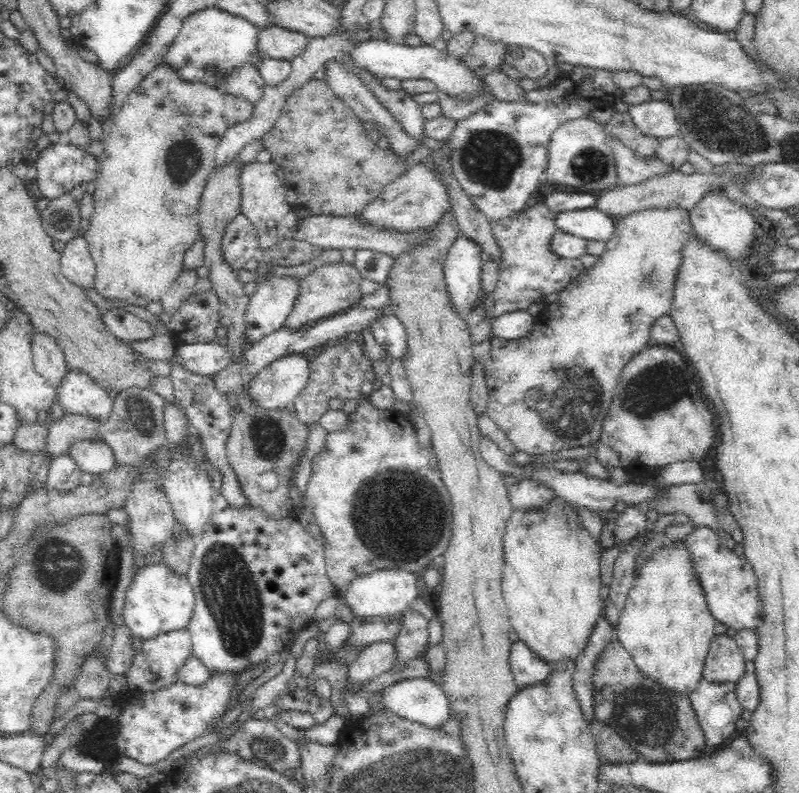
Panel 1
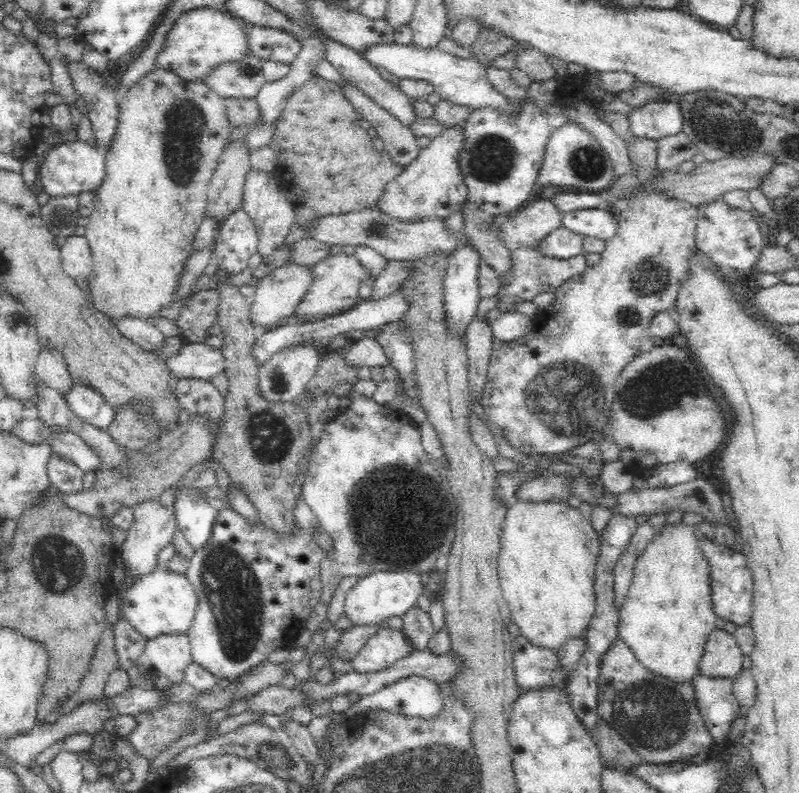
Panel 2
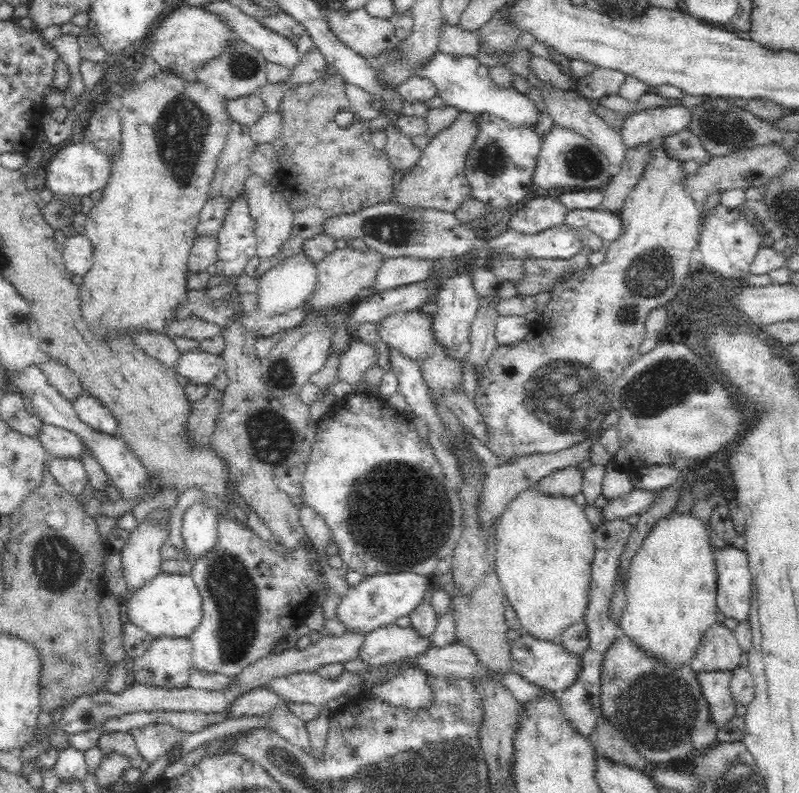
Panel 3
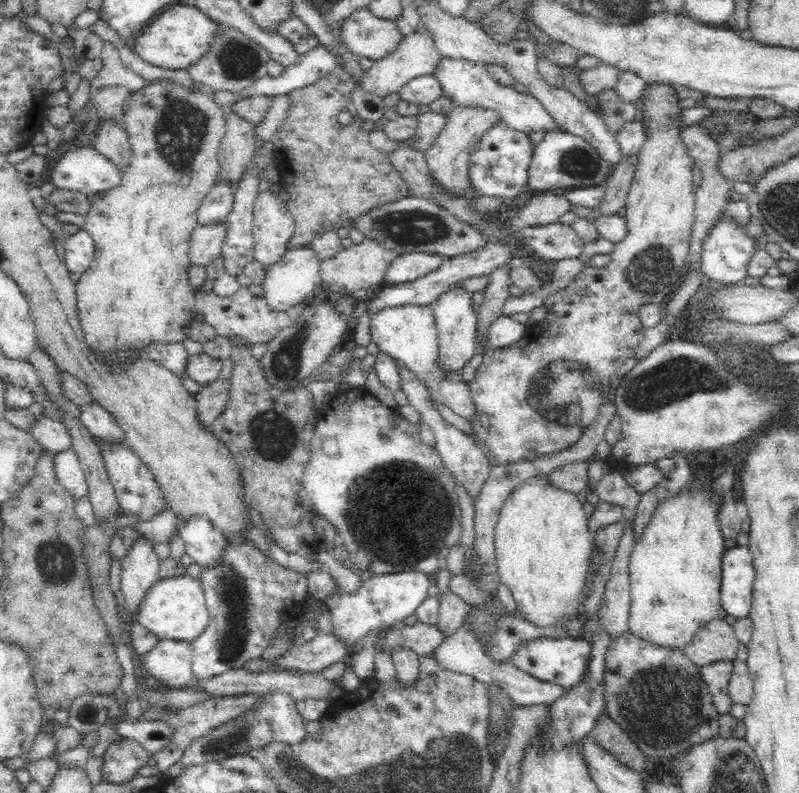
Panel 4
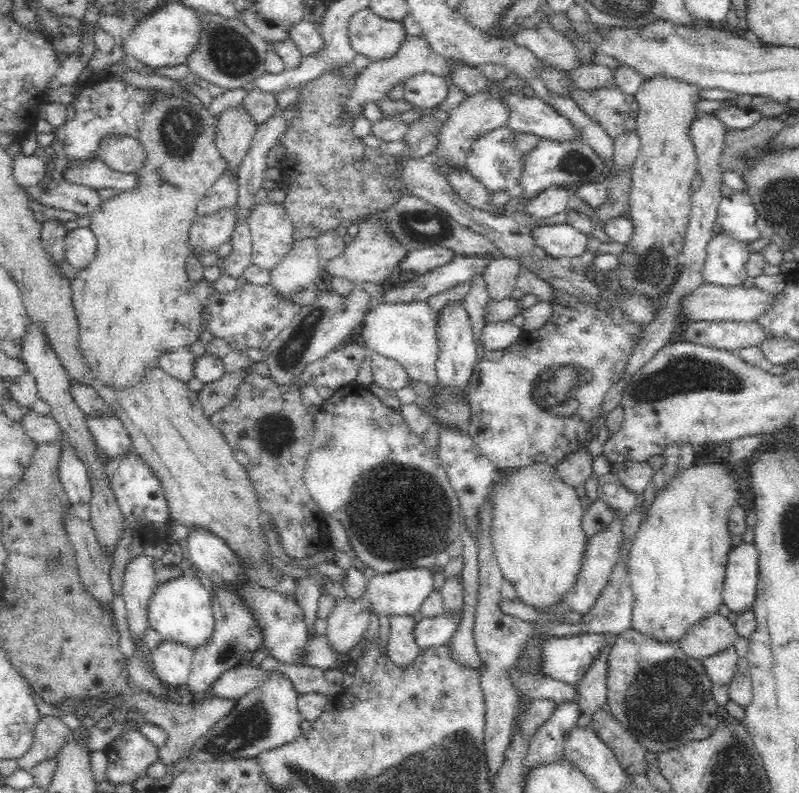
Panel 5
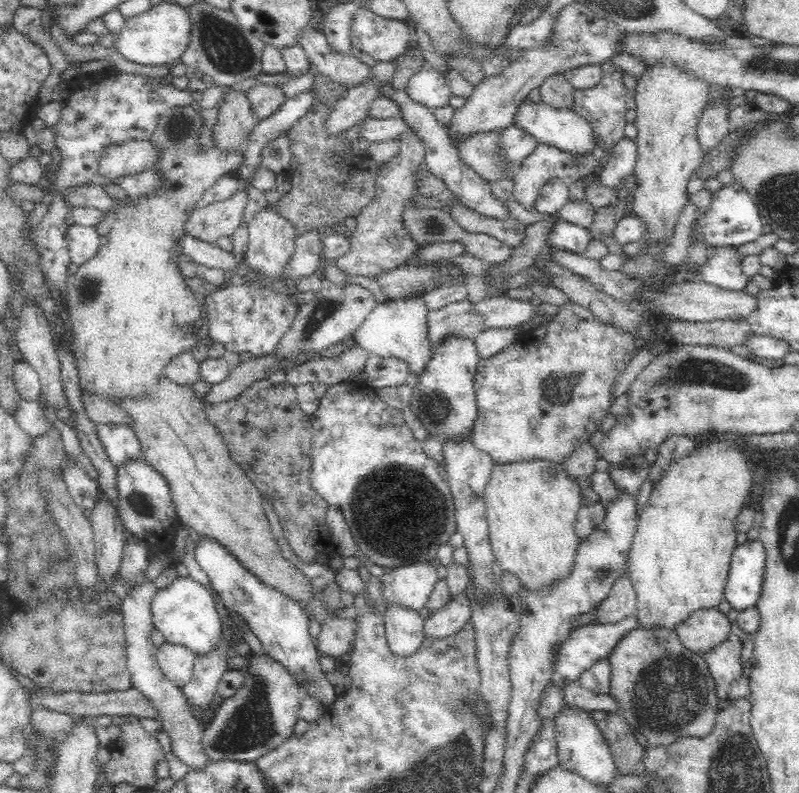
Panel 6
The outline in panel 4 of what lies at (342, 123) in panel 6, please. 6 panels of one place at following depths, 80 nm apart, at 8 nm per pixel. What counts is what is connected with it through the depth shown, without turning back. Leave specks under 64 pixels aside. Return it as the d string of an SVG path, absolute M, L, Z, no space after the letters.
M420 21L415 32L403 37L402 42L396 47L394 52L386 55L384 58L373 61L373 65L369 68L361 78L361 83L358 84L362 90L375 92L378 96L388 96L388 94L398 93L398 90L404 86L407 81L424 76L432 75L436 70L441 58L439 50L435 47L434 39L429 33L427 26Z

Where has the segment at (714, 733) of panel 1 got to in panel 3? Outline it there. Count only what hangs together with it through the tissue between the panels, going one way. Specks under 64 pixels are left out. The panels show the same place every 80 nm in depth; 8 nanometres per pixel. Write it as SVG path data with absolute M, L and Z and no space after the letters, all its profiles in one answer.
M732 671L697 673L702 695L704 695L706 703L708 703L710 721L714 723L716 732L722 729L736 715L736 701L730 690L732 675Z

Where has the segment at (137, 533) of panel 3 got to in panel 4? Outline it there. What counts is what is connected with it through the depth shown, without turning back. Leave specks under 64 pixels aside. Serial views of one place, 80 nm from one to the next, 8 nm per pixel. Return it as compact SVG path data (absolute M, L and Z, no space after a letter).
M140 534L126 551L121 560L121 587L122 593L126 595L126 610L129 621L138 610L138 604L142 603L150 586L158 580L159 564L154 546L156 543Z

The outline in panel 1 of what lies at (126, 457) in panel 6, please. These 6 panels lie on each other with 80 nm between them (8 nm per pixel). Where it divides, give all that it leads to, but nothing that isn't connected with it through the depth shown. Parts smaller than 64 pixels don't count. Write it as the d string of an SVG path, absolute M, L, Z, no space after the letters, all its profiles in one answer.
M67 368L66 375L61 379L57 389L57 401L63 410L72 414L85 414L95 418L101 424L106 420L112 408L112 398L102 386L94 383L94 379L84 371L76 371L75 368Z

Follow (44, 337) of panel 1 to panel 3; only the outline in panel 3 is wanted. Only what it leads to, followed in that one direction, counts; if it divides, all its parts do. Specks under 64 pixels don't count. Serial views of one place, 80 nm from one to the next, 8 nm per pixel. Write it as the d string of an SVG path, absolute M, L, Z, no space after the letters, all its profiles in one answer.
M56 359L40 362L36 366L46 376L47 382L71 402L85 392L69 368Z

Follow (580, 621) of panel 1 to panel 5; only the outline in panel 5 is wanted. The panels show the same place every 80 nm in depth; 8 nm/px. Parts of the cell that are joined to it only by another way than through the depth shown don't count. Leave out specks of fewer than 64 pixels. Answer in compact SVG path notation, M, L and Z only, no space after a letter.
M547 463L517 467L515 471L501 478L501 483L495 486L491 494L493 500L491 537L502 576L514 585L518 599L537 611L550 614L554 607L563 603L564 596L574 588L581 571L588 536L582 528L585 510L582 509L580 495L578 489L568 486L560 479L554 465Z

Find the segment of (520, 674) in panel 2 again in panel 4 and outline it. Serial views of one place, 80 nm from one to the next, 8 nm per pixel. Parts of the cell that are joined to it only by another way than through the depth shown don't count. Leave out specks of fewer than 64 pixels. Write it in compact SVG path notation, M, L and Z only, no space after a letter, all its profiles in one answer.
M540 637L526 640L514 654L510 654L510 664L542 682L560 685L564 690L576 686L582 680L590 660L590 641L588 639L570 639L570 637Z

